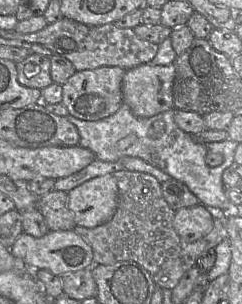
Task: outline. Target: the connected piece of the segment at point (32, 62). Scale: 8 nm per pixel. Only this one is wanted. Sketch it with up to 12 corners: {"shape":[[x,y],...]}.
{"shape":[[48,56],[16,62],[18,82],[42,90],[53,83]]}

